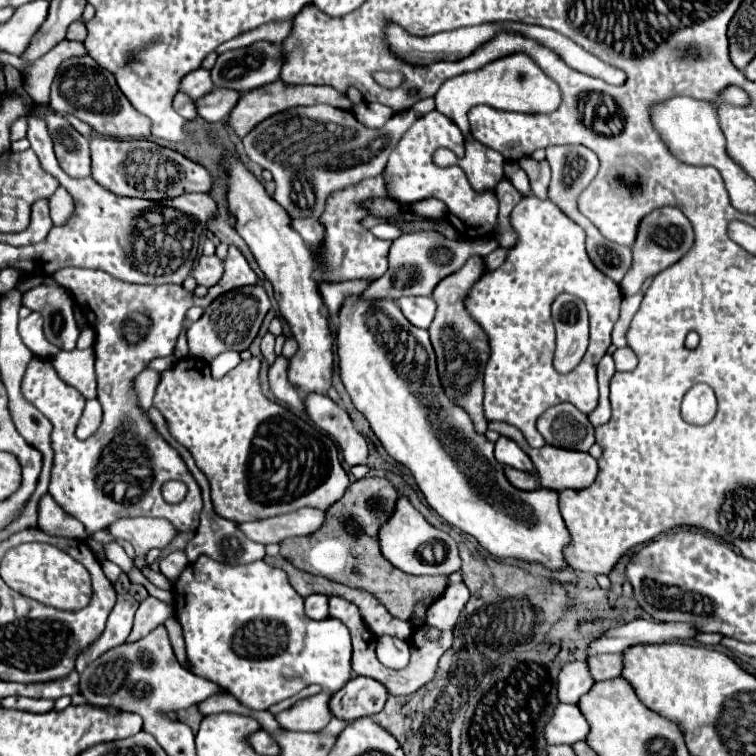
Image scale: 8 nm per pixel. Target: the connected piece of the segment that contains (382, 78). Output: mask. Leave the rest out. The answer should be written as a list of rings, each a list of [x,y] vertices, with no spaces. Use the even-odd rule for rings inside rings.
[[[378,71],[373,74],[373,78],[375,78],[375,81],[379,82],[380,85],[389,89],[394,89],[400,86],[404,79],[403,75],[399,71],[395,72]]]

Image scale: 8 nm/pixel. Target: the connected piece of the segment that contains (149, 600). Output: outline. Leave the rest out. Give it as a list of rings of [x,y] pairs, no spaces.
[[[148,595],[140,603],[140,607],[136,611],[132,631],[130,631],[130,635],[128,635],[128,639],[124,643],[136,643],[144,635],[148,635],[152,629],[164,625],[168,617],[172,617],[172,607],[168,603],[164,603],[164,601]]]

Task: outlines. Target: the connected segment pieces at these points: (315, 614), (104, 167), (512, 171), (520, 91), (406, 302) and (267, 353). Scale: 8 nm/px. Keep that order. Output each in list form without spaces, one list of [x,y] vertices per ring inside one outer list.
[[[308,595],[304,597],[304,611],[310,619],[326,619],[328,617],[328,597],[326,595]]]
[[[92,137],[92,179],[108,191],[122,197],[142,197],[150,201],[172,199],[184,193],[208,193],[212,189],[212,175],[206,167],[190,161],[182,153],[156,145],[148,139],[120,141],[112,137]]]
[[[508,161],[506,165],[504,165],[504,177],[508,179],[508,181],[512,181],[512,185],[520,191],[520,193],[524,193],[524,195],[530,195],[530,185],[528,185],[528,177],[526,177],[526,173],[520,169],[520,165],[516,163],[516,161]]]
[[[512,53],[496,61],[490,61],[488,65],[476,69],[474,73],[462,73],[444,81],[434,99],[436,99],[436,109],[448,119],[452,119],[468,137],[470,127],[466,113],[474,105],[488,105],[503,111],[525,114],[551,113],[560,105],[562,95],[558,83],[550,79],[530,55]]]
[[[402,297],[396,301],[396,305],[402,309],[404,317],[420,327],[420,329],[428,329],[432,319],[434,319],[434,299],[432,297]]]
[[[270,333],[264,335],[264,339],[262,339],[262,343],[260,343],[260,349],[262,349],[262,355],[266,357],[268,365],[272,365],[274,359],[276,359],[276,355],[274,355],[274,337],[272,337]]]

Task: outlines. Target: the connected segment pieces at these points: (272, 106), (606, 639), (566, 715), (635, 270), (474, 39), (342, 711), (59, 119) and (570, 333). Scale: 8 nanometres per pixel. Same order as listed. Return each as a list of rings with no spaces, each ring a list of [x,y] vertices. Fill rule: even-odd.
[[[278,79],[278,81],[274,81],[274,83],[268,83],[268,85],[260,87],[260,89],[252,89],[252,91],[248,91],[248,93],[244,93],[244,95],[238,99],[236,107],[230,111],[228,125],[230,125],[230,127],[234,129],[234,133],[242,139],[242,137],[246,137],[260,121],[272,117],[274,113],[280,113],[280,111],[290,109],[290,107],[296,107],[296,105],[316,105],[316,103],[328,103],[328,105],[334,105],[334,107],[340,107],[340,109],[348,109],[348,111],[354,109],[354,103],[352,103],[346,95],[338,93],[334,87],[328,87],[328,85],[318,85],[318,87],[314,87],[314,85],[286,85],[282,79]]]
[[[636,619],[624,625],[616,625],[592,639],[586,647],[586,657],[602,653],[622,653],[636,643],[666,643],[672,639],[692,639],[698,629],[686,623],[654,623]]]
[[[558,703],[552,717],[544,725],[544,739],[550,745],[572,745],[584,741],[588,735],[588,723],[576,705]]]
[[[660,207],[652,213],[648,213],[638,227],[636,243],[632,245],[632,267],[624,275],[620,289],[624,295],[634,295],[642,289],[644,281],[648,277],[654,277],[662,269],[676,263],[694,243],[694,233],[690,227],[690,221],[684,217],[684,213],[676,207]]]
[[[390,23],[390,25],[386,25],[384,39],[392,47],[392,51],[396,55],[400,55],[406,63],[430,65],[436,61],[458,61],[458,59],[470,55],[478,45],[490,41],[498,31],[510,31],[510,27],[506,27],[506,23],[494,23],[494,25],[476,25],[476,27],[468,27],[468,29],[464,27],[464,29],[456,29],[456,31],[448,31],[448,33],[436,33],[430,37],[416,37],[416,35],[404,33],[400,25]]]
[[[354,677],[330,697],[330,713],[344,721],[374,715],[382,711],[388,699],[386,687],[370,677]]]
[[[46,111],[44,119],[54,141],[54,151],[60,167],[76,179],[90,177],[90,149],[88,139],[80,135],[60,113]]]
[[[554,321],[556,357],[554,367],[560,373],[572,371],[588,347],[588,321]]]

